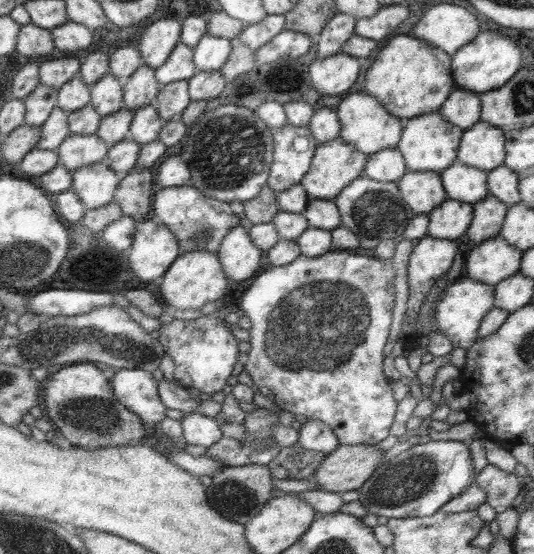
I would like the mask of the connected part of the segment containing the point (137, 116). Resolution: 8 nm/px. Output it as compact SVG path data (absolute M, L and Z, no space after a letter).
M155 104L137 108L129 128L130 138L140 146L158 139L164 121Z

